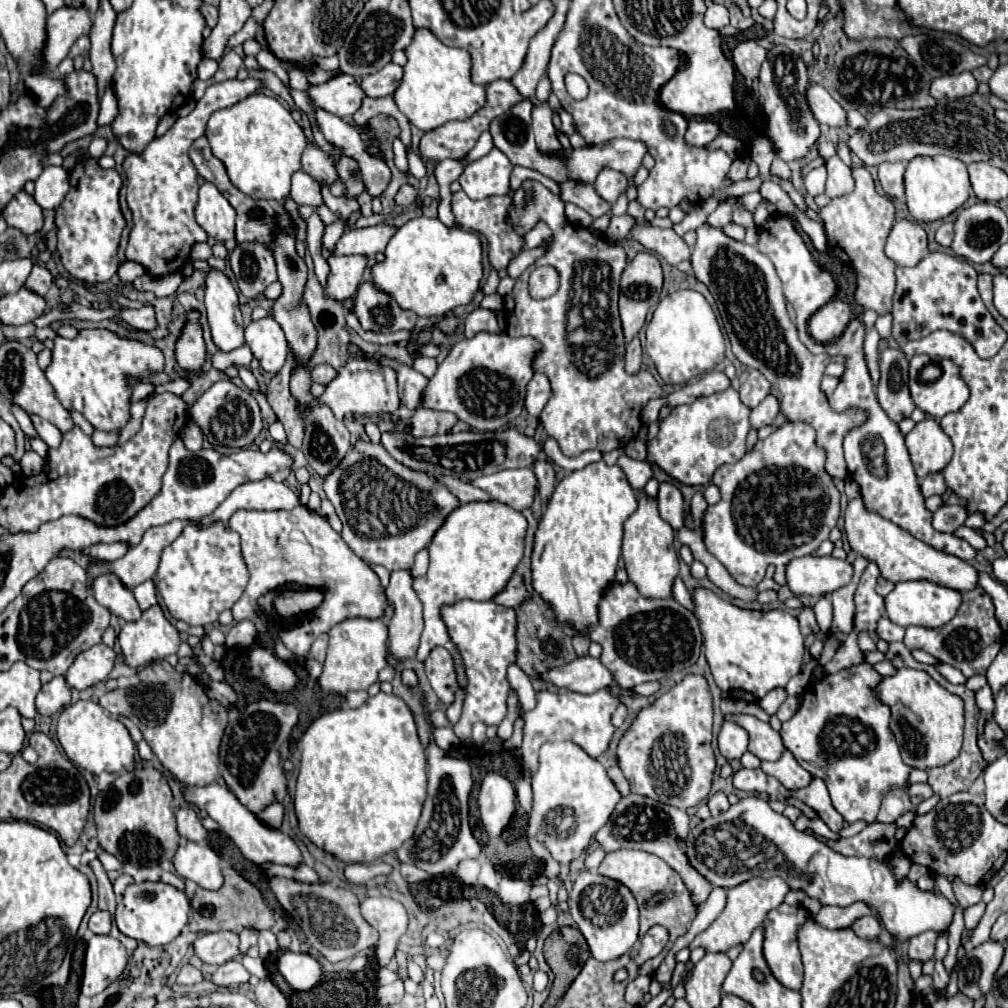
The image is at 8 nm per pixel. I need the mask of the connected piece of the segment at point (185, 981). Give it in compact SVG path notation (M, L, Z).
M193 965L181 967L181 973L177 977L179 985L195 985L195 983L201 983L201 981L203 981L203 973L197 967L193 967Z

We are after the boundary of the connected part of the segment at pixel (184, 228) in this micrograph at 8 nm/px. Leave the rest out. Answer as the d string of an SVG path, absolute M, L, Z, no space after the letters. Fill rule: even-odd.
M255 77L211 85L189 115L179 117L163 137L155 137L141 153L131 153L123 161L127 173L127 205L133 213L133 229L125 257L141 263L147 273L163 277L171 271L181 271L183 263L189 259L191 247L199 241L207 241L207 233L195 221L199 183L187 151L191 143L205 133L207 121L215 111L239 103L259 87L261 81Z

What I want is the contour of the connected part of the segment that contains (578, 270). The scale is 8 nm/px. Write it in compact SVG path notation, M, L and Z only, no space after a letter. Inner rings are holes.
M525 181L515 191L513 199L515 207L509 211L509 223L513 223L521 235L525 235L525 223L537 221L545 221L555 233L549 251L527 267L515 281L513 291L505 295L505 311L509 315L507 335L529 335L543 347L535 371L549 377L553 391L541 413L543 429L557 441L565 457L577 457L589 449L599 449L601 453L623 449L641 429L641 409L649 399L663 395L663 389L647 369L635 375L623 369L625 337L617 299L619 277L627 265L625 251L619 245L607 243L603 235L567 223L561 197L553 195L537 181ZM527 191L535 191L533 201L527 199ZM523 199L527 201L527 209L521 207ZM539 265L553 265L561 275L559 291L549 299L533 299L527 291L529 273Z

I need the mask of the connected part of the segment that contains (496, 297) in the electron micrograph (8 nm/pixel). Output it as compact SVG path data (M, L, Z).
M499 293L485 295L485 297L483 297L483 301L481 301L481 307L491 309L491 311L499 311L499 309L503 309L503 297L501 297Z

